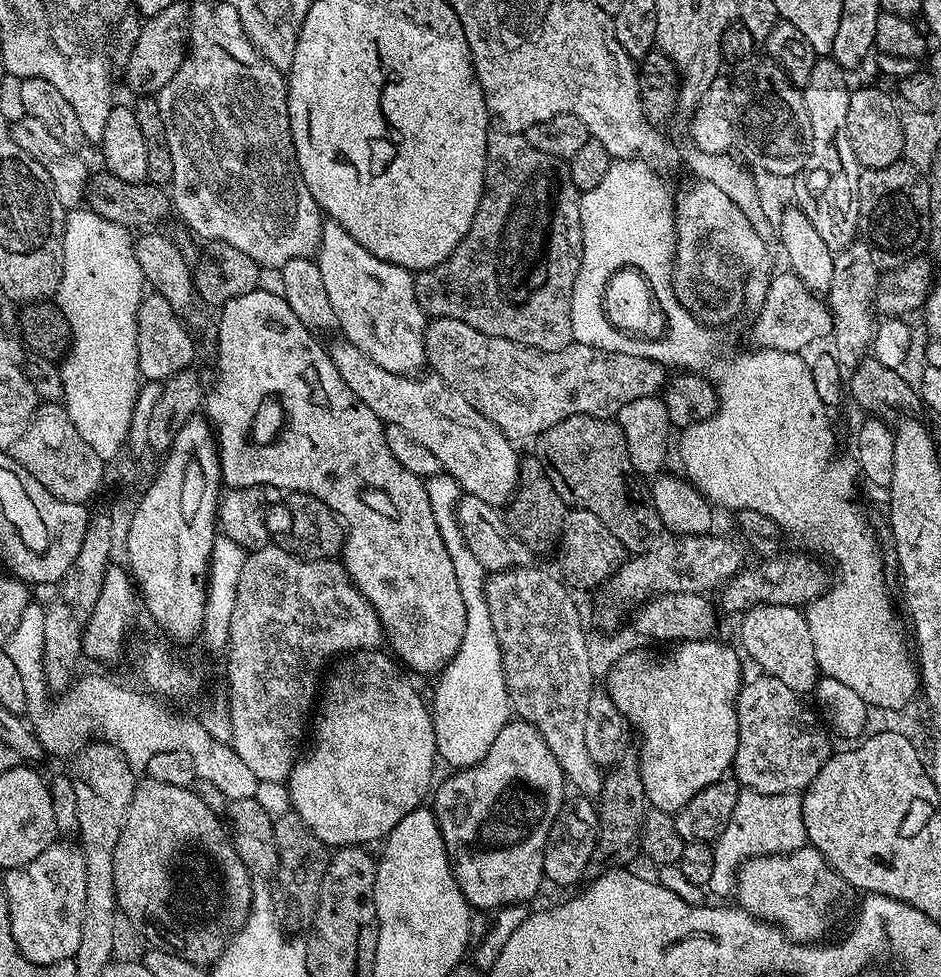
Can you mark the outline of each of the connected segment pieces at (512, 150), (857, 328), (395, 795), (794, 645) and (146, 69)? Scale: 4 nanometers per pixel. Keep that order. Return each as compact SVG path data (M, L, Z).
M503 130L489 131L488 145L486 146L484 193L478 202L474 222L470 222L470 230L466 230L462 242L458 242L458 246L450 254L450 258L445 264L439 264L433 268L427 268L424 272L415 273L416 297L421 308L429 317L454 318L458 322L466 322L466 326L474 326L474 330L482 330L482 334L487 336L506 338L510 342L525 344L528 348L541 348L544 352L562 350L567 344L573 343L572 327L570 326L570 302L574 290L574 278L578 278L578 266L584 245L584 235L580 225L581 195L570 178L565 161L554 158L550 154L542 154L542 150L534 150L534 146L530 146L527 135Z
M855 240L842 251L835 253L831 286L826 291L826 302L832 314L832 353L845 376L857 368L871 347L875 332L875 292L879 285L880 270L873 260L872 248L867 241Z
M361 650L355 654L349 655L347 659L345 659L348 661L329 678L328 685L326 685L326 680L322 688L322 699L319 701L318 711L314 716L316 741L312 744L312 753L310 753L308 757L305 755L303 758L297 759L296 765L293 766L292 772L288 775L286 781L288 796L292 799L292 804L290 804L291 811L296 812L298 818L302 818L302 822L305 826L308 827L325 846L332 850L351 848L353 846L372 846L375 840L376 843L383 841L384 837L390 834L390 830L394 830L394 826L398 826L398 822L402 822L402 818L406 818L406 814L410 814L414 809L421 807L421 805L429 799L430 793L434 788L434 780L432 784L432 771L435 770L436 764L438 765L438 757L436 754L436 735L434 734L432 713L429 705L426 703L425 697L423 700L423 698L416 693L415 686L403 676L405 673L398 667L397 661L393 659L391 655L385 654L385 656L383 656L382 653L383 651L380 650Z
M758 604L744 612L739 620L739 647L747 659L749 656L760 667L757 669L761 673L778 678L778 682L786 682L790 690L801 694L815 689L822 673L814 654L814 638L810 634L808 617L799 607Z
M173 2L162 14L147 17L141 23L140 33L134 42L134 50L126 65L128 84L136 94L158 94L178 74L188 47L189 5Z

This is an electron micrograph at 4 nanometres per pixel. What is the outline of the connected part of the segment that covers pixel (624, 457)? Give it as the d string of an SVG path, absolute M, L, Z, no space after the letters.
M571 416L558 422L558 426L550 426L550 430L546 430L541 436L535 437L534 444L536 459L540 461L546 478L550 478L554 490L563 498L565 505L596 514L613 532L615 538L622 542L628 554L645 552L658 543L662 536L660 515L658 510L654 510L651 495L646 494L645 481L634 470L634 466L630 466L630 450L626 450L626 438L615 419Z

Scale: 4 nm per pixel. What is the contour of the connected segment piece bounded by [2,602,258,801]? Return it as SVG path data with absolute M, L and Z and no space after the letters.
M30 602L18 622L18 626L12 629L10 638L2 646L2 651L18 666L18 674L22 674L22 682L28 687L27 719L36 737L44 746L45 753L56 756L71 757L81 746L89 743L93 738L99 738L105 744L112 744L126 758L126 762L134 770L147 769L150 758L154 754L162 754L162 750L186 750L194 758L196 770L201 781L213 784L222 795L228 796L229 801L251 800L257 795L258 782L254 773L246 767L246 762L238 758L238 754L225 741L212 735L211 731L203 723L191 720L188 716L175 716L167 712L159 704L157 697L152 694L143 696L140 692L131 692L104 676L84 676L75 681L67 692L63 693L53 704L48 704L50 693L47 684L44 683L44 635L46 634L46 622L44 621L44 608Z

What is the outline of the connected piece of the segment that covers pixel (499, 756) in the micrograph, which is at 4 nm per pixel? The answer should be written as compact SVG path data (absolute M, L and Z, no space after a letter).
M509 719L506 726L494 738L494 746L486 750L486 758L475 768L456 770L449 780L439 781L430 807L436 813L436 821L446 846L446 854L452 862L452 872L456 875L462 894L469 905L476 910L495 910L508 904L527 905L536 896L540 883L545 883L544 847L554 818L566 799L566 781L558 758L550 754L550 746L524 720Z

